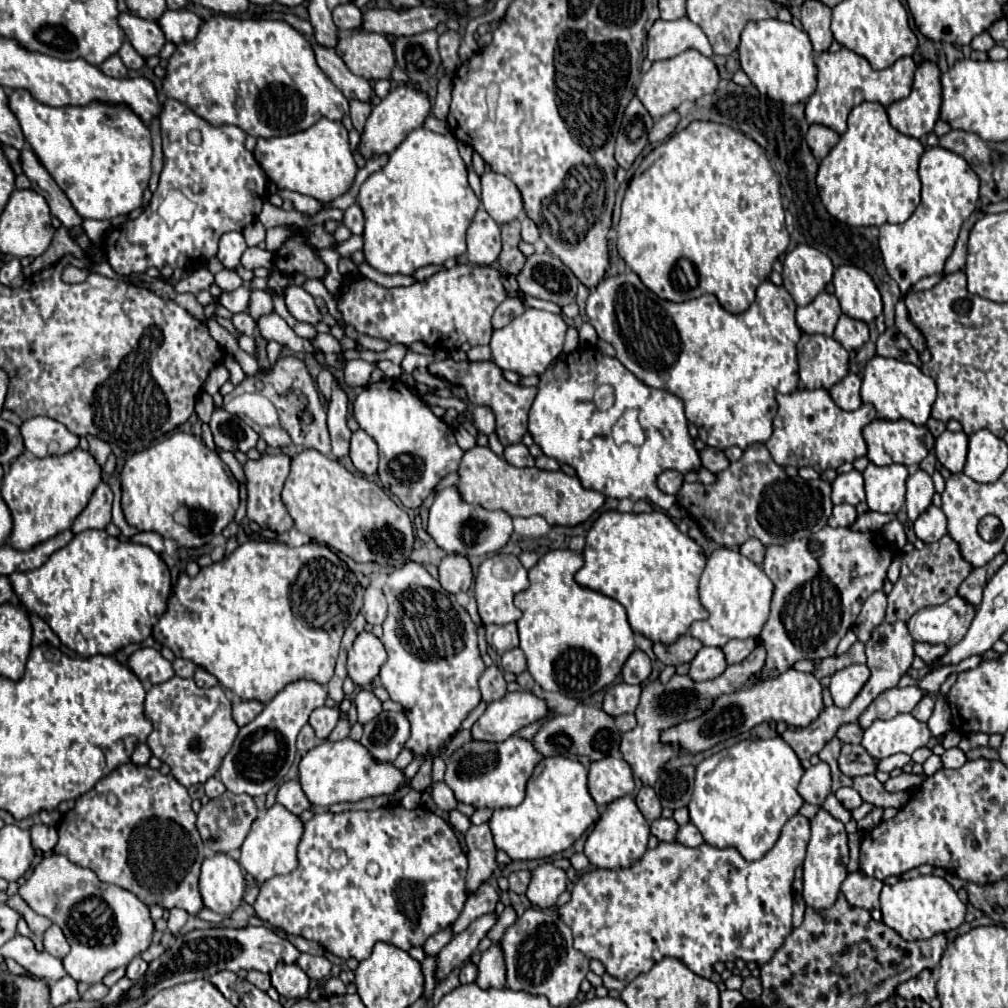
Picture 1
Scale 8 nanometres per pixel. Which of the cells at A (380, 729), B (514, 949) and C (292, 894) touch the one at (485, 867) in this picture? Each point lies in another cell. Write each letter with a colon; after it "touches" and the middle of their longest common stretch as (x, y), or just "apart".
A: apart
B: apart
C: touches (466, 874)

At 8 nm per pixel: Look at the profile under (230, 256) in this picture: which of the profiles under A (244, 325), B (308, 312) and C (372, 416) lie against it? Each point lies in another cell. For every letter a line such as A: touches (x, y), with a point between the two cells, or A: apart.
A: apart
B: apart
C: apart

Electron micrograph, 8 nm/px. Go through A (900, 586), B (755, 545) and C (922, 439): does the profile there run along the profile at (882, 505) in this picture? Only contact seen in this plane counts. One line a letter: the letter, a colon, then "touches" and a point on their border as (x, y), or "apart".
A: apart
B: apart
C: touches (890, 464)

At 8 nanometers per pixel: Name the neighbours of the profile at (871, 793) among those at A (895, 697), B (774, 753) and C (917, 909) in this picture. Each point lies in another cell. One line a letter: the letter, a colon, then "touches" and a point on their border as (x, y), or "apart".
A: apart
B: apart
C: apart

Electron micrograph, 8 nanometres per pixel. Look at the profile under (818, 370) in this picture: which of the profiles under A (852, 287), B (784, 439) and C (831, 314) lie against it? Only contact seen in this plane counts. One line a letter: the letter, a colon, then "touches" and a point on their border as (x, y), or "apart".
A: apart
B: touches (814, 388)
C: touches (817, 333)

